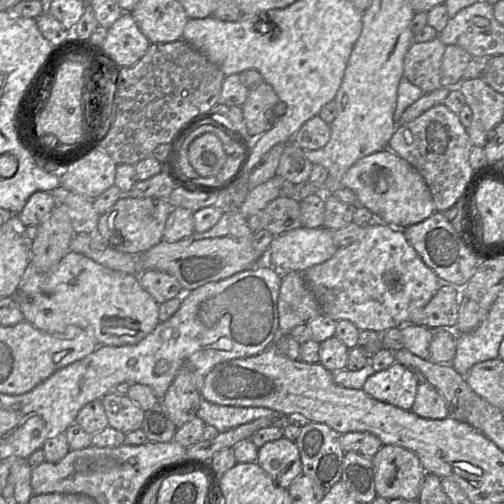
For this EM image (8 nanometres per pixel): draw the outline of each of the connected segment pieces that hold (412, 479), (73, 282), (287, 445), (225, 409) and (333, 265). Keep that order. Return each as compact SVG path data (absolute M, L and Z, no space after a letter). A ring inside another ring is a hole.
M383 445L372 458L377 496L417 500L427 474L418 456L401 446Z
M69 251L58 266L48 273L29 271L13 297L24 321L44 332L62 335L74 328L88 331L98 345L123 346L139 343L160 323L159 304L141 286L138 275L126 274L105 267L83 254Z
M285 437L261 446L256 463L269 474L277 486L285 489L302 474L298 448L295 442Z
M201 399L197 416L206 425L215 427L220 433L249 423L256 419L277 415L265 407L234 407L225 406Z
M374 221L362 227L357 241L338 248L329 260L307 269L303 272L303 276L317 299L322 314L336 322L348 320L360 331L371 330L381 334L390 328L401 328L409 323L410 313L427 305L443 282L410 245L403 229L381 221Z

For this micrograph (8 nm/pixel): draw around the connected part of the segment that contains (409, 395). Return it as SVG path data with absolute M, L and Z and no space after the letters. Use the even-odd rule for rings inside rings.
M399 362L369 376L363 390L371 397L404 410L411 410L419 381Z

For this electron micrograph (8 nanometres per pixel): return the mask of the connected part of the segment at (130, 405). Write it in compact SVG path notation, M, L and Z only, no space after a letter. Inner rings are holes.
M108 393L101 402L107 415L108 426L124 434L142 428L145 411L127 395Z

